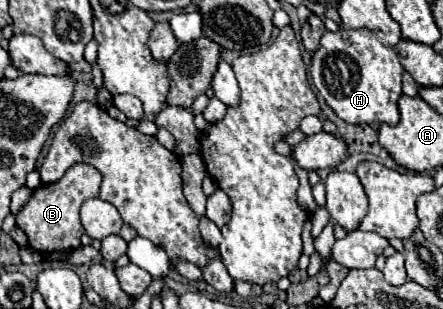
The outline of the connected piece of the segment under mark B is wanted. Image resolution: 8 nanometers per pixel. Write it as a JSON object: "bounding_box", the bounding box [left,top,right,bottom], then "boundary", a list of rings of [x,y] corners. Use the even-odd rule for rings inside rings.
{"bounding_box":[16,163,100,253],"boundary":[[[84,163],[72,165],[60,181],[38,187],[28,199],[28,203],[16,215],[16,225],[26,233],[28,247],[36,253],[82,249],[80,237],[84,235],[84,227],[80,225],[78,209],[86,199],[98,197],[98,193],[100,193],[100,171],[94,165]]]}

